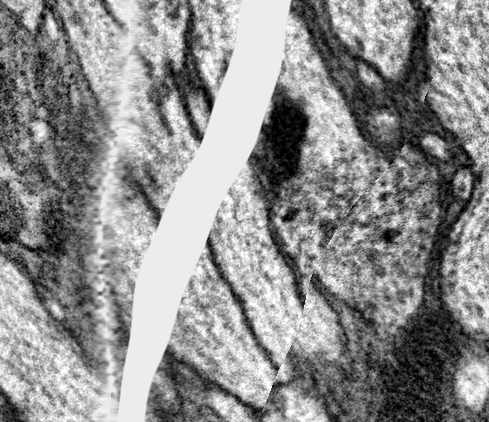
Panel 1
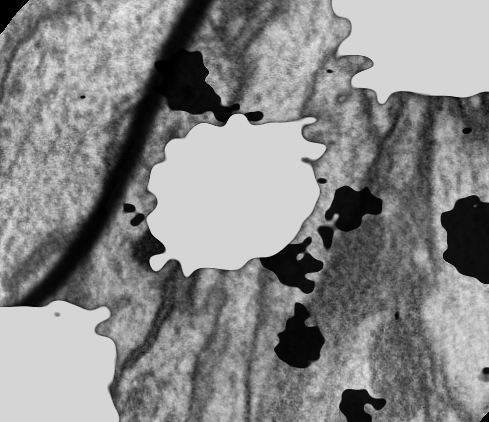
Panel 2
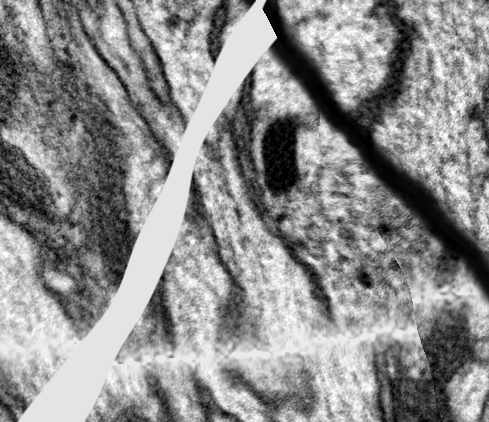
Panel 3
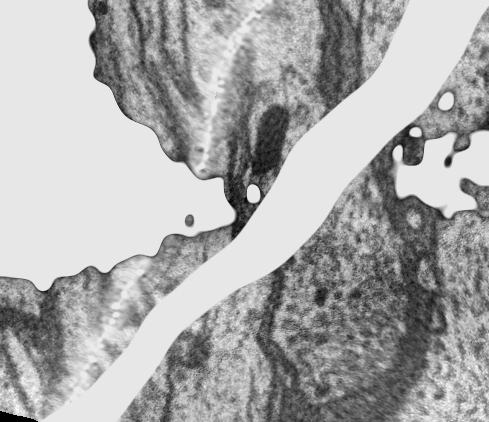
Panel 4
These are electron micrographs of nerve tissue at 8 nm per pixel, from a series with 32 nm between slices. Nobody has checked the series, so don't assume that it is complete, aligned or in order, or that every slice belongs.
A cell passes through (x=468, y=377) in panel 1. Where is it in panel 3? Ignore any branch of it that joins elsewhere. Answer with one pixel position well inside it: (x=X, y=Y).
(x=468, y=388)

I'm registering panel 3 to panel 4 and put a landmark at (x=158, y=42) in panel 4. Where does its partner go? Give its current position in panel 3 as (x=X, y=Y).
(x=141, y=83)

